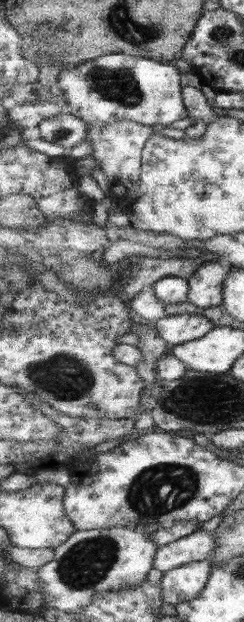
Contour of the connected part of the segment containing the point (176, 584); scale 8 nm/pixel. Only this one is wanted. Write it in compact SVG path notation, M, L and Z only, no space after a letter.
M192 562L167 571L160 580L164 602L177 606L200 597L212 575L213 562Z

